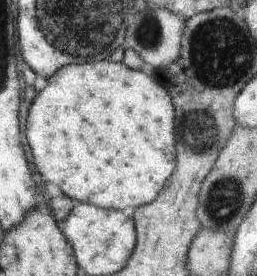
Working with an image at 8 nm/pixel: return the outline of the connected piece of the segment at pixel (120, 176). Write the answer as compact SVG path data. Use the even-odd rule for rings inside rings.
M110 59L106 61L85 62L81 65L65 65L53 76L47 78L47 86L37 92L32 104L29 106L25 132L29 148L31 148L36 162L37 171L42 180L57 185L65 196L75 199L79 203L87 203L107 210L123 210L132 213L139 206L153 202L159 196L163 185L175 172L177 166L174 106L171 98L169 98L169 94L161 86L160 81L157 77L155 80L153 78L145 71L133 70L125 66L123 62L115 62Z

